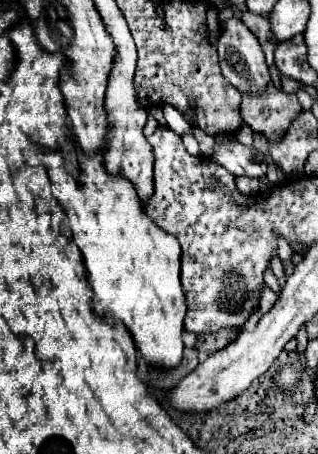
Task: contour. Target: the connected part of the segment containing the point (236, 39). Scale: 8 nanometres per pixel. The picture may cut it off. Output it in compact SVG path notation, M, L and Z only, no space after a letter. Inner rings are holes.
M232 16L226 22L222 22L222 30L218 38L218 56L220 56L220 68L224 78L240 92L262 90L262 86L270 82L270 72L264 60L264 52L258 44L258 38L246 28L246 24L238 16Z

